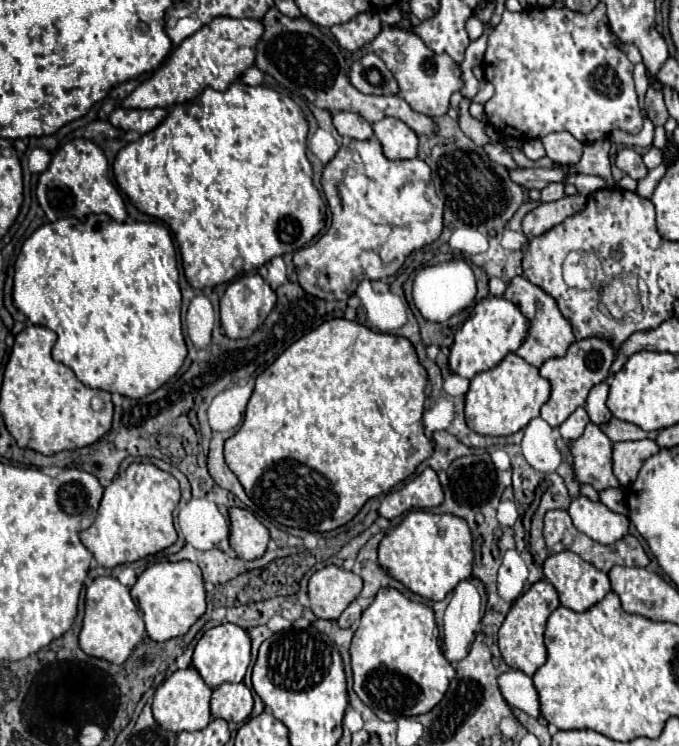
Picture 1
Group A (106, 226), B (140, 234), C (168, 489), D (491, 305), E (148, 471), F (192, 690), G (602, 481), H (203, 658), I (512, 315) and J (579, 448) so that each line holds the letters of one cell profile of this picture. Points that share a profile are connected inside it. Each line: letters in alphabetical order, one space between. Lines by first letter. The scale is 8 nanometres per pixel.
A B
C E
D I
F
G J
H

